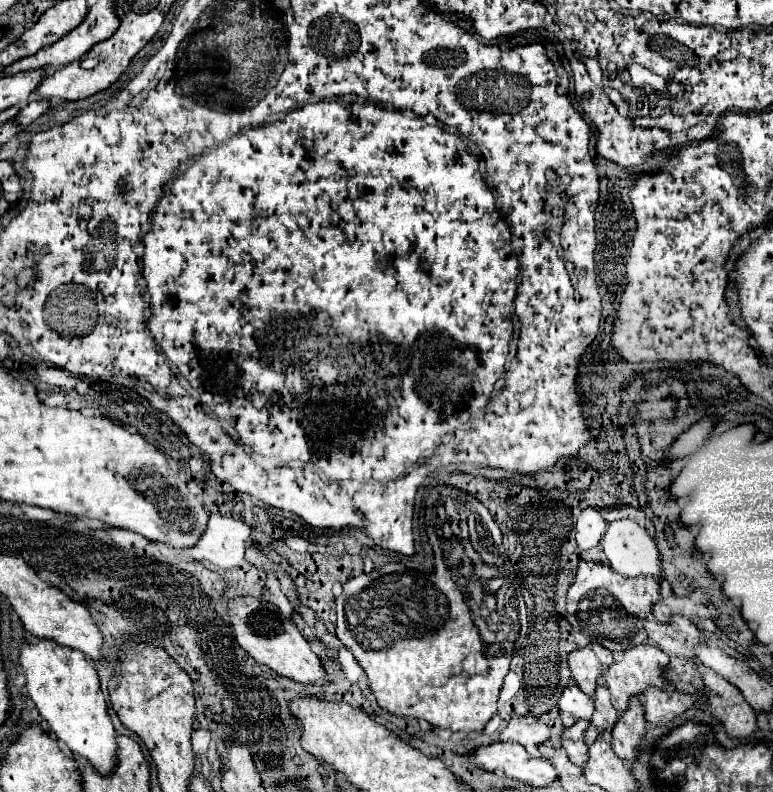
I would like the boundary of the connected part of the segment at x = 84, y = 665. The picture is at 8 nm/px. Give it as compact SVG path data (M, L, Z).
M29 640L21 646L19 664L25 670L27 690L29 690L31 700L35 702L35 708L47 720L49 728L57 734L57 738L61 738L75 756L85 758L99 774L101 772L111 774L117 766L117 750L119 750L117 732L107 714L107 702L101 692L99 674L97 674L95 666L85 660L85 654L81 654L77 650L69 650L69 648L59 648L53 640L35 640L35 642Z

